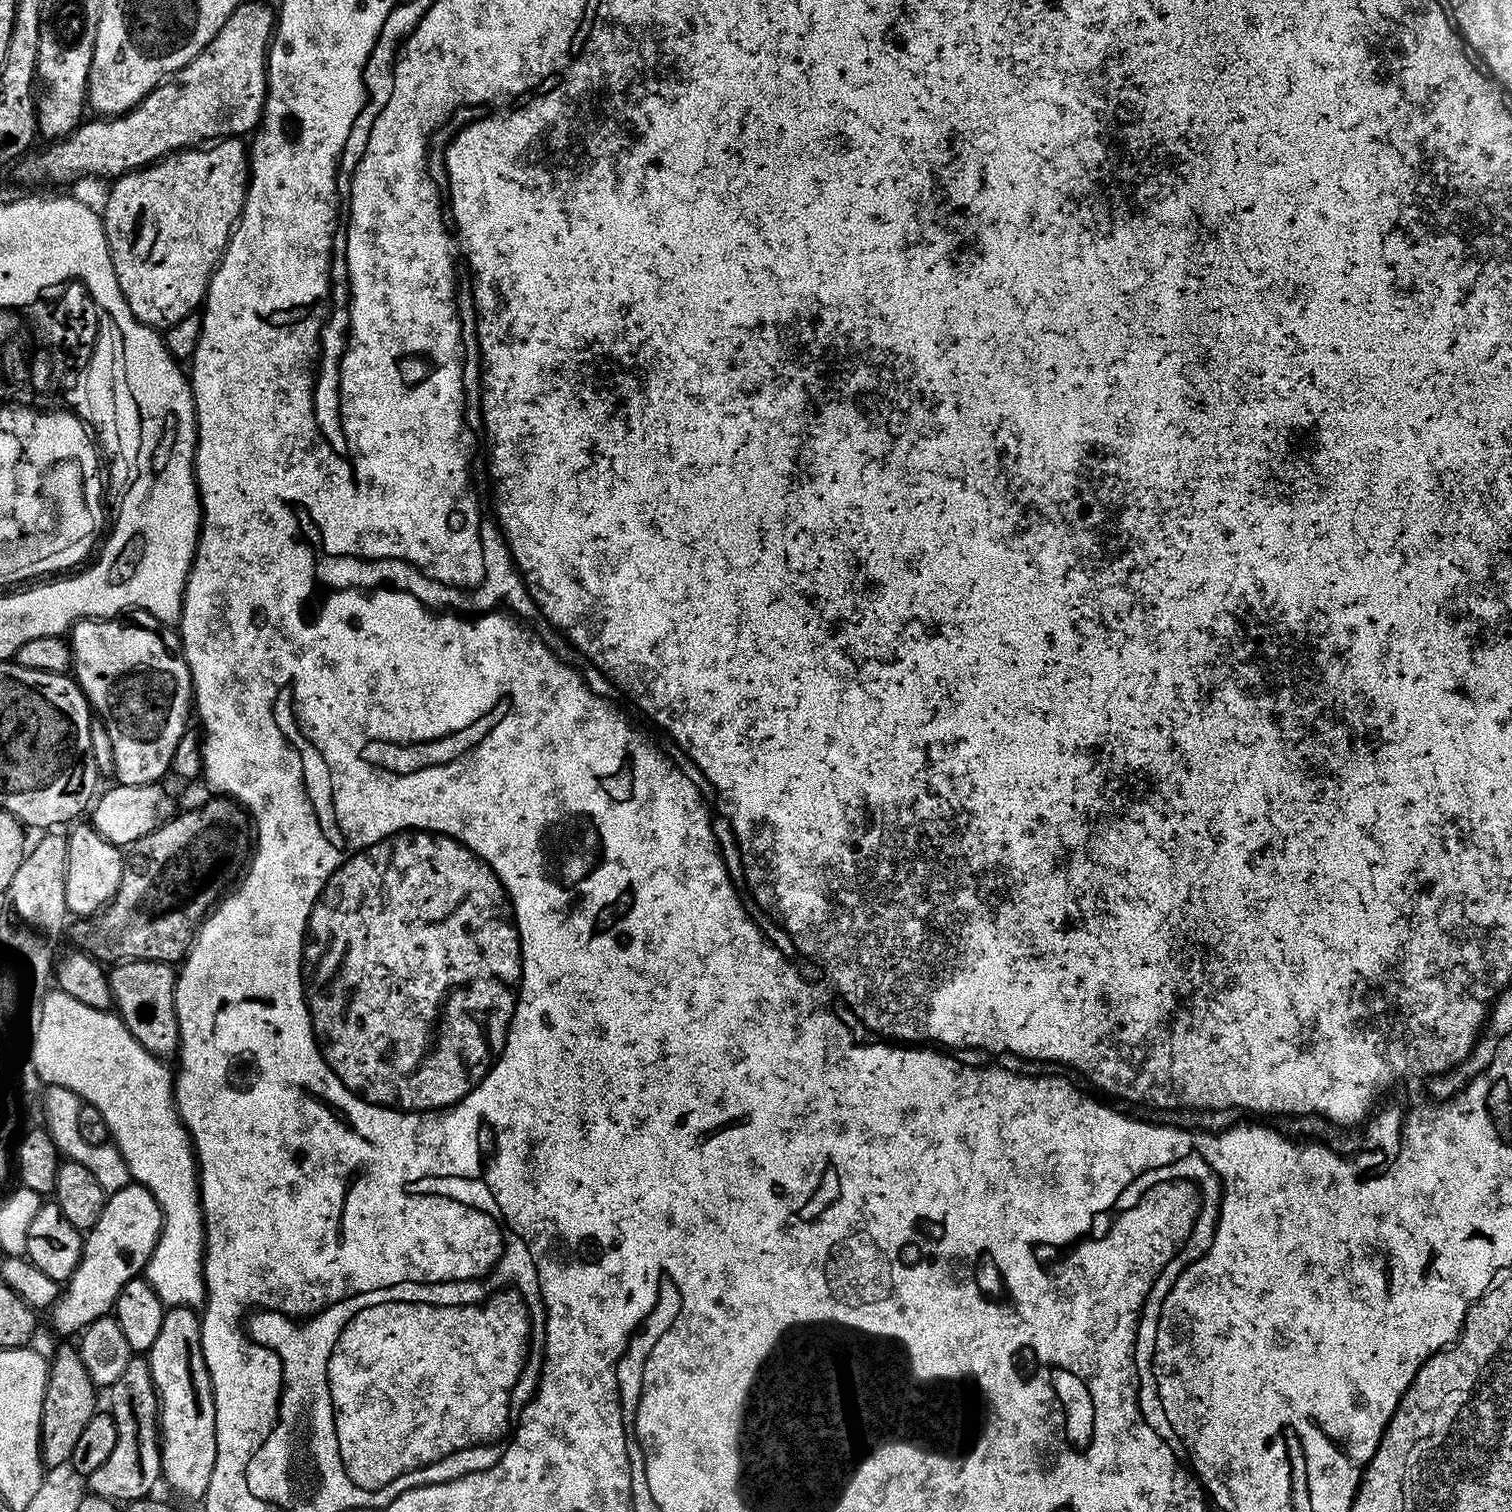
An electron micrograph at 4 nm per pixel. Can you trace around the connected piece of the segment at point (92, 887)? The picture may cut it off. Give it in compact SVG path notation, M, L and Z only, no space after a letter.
M77 823L68 838L68 873L66 874L66 902L69 913L88 918L111 902L119 890L126 856L117 845L111 844L91 823Z

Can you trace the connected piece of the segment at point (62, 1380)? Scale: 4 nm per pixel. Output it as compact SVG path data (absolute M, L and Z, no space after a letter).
M75 1347L60 1348L50 1360L48 1385L44 1395L44 1409L40 1419L40 1447L42 1460L49 1469L60 1464L67 1464L74 1454L74 1446L78 1446L78 1437L86 1430L86 1422L97 1415L96 1395L98 1389L84 1360Z

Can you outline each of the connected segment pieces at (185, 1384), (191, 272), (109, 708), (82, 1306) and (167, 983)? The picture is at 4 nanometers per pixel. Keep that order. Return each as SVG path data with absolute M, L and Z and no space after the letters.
M169 1307L165 1311L162 1320L162 1330L158 1332L158 1338L154 1338L154 1346L146 1354L152 1381L156 1386L156 1393L160 1395L160 1466L162 1469L163 1479L168 1480L168 1484L180 1496L185 1496L188 1500L203 1501L206 1490L210 1486L210 1474L214 1474L214 1462L216 1461L216 1407L214 1406L214 1394L212 1393L212 1383L210 1374L206 1366L206 1358L202 1352L203 1334L201 1332L201 1317L190 1308L173 1308Z
M225 138L207 146L172 152L154 164L125 172L111 181L112 189L102 207L104 233L118 286L134 318L141 324L163 330L193 315L203 305L212 274L228 249L228 240L244 209L249 175L250 152L245 141Z
M145 615L144 624L148 628L143 628L140 624L123 624L120 618L93 618L90 620L77 620L70 629L70 643L72 646L72 666L74 679L84 691L84 696L88 699L89 705L94 709L95 715L106 722L106 730L110 730L110 742L114 746L114 766L116 767L115 779L122 784L155 784L161 778L160 775L166 773L172 767L174 750L178 750L178 742L182 734L189 727L188 712L194 708L194 693L192 691L192 675L188 669L188 664L184 660L181 649L178 647L178 640L175 635L163 636L157 627L157 620L153 616Z
M128 1182L113 1196L111 1193L105 1199L98 1222L87 1233L76 1272L51 1309L53 1326L60 1332L76 1334L100 1316L109 1315L115 1309L116 1299L126 1282L137 1279L148 1267L163 1228L164 1215L150 1190L141 1184Z
M130 960L111 969L108 981L112 987L115 1009L132 1035L151 1056L175 1057L180 1046L180 1026L176 1012L176 977L173 965L149 960Z

